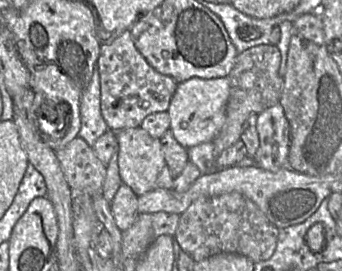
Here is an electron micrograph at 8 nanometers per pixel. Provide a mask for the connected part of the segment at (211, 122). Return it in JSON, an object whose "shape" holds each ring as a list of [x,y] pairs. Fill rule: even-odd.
{"shape":[[[228,77],[190,78],[180,84],[170,101],[167,113],[170,116],[169,131],[185,148],[213,141],[225,121],[225,112],[229,98]]]}

